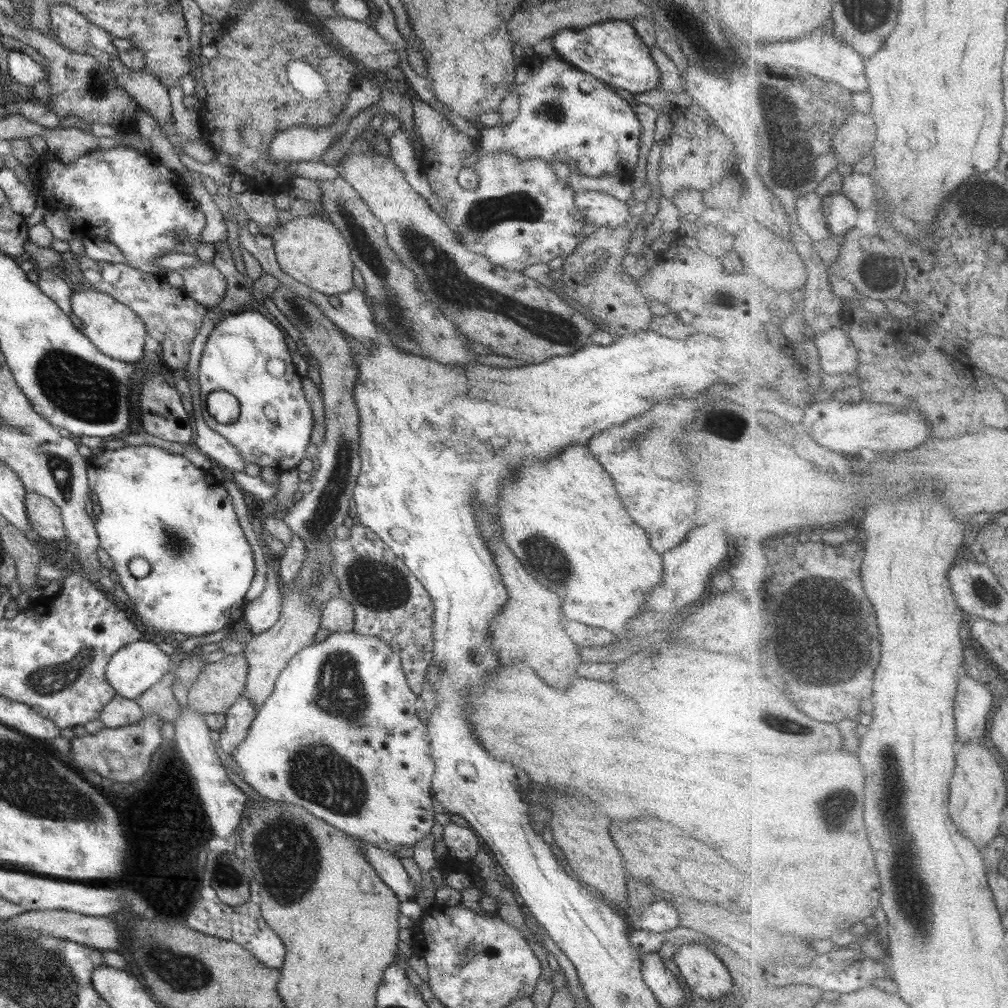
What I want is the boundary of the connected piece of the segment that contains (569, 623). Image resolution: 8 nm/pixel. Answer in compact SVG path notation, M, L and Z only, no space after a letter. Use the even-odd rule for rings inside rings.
M564 611L560 613L560 624L578 647L603 647L616 642L612 632L570 620Z

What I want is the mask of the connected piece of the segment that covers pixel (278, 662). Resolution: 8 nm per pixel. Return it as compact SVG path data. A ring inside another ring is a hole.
M295 577L284 593L280 618L273 627L256 633L247 643L243 655L248 663L248 676L243 690L245 696L258 710L274 692L276 679L286 668L289 660L303 648L314 643L314 635L320 628L322 604L313 604L309 596L303 594L303 588L297 586Z

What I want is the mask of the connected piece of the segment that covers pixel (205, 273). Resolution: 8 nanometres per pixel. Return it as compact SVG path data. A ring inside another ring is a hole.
M196 263L192 268L182 268L183 292L206 308L217 307L226 296L227 281L212 263Z

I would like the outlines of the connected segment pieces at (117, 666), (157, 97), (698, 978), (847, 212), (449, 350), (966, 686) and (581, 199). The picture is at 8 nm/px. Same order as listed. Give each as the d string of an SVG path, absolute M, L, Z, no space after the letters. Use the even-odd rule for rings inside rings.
M142 638L124 645L110 657L105 668L105 679L117 694L136 701L148 688L161 680L170 668L172 668L170 655L156 647L156 639Z
M86 47L81 52L94 56L102 66L109 68L114 73L118 85L129 92L138 105L143 106L159 120L160 128L174 133L175 125L172 122L169 90L162 85L159 78L150 72L128 68L118 57L102 52L99 48Z
M705 944L677 945L673 960L680 969L680 976L696 996L708 1002L730 996L732 974L726 963Z
M842 192L824 196L824 200L829 227L839 238L845 237L858 226L861 210L850 196Z
M342 177L332 180L315 180L320 188L320 204L323 215L332 221L348 241L353 265L362 273L365 292L372 300L374 322L402 352L440 361L442 364L461 367L477 363L474 353L467 347L470 341L457 330L451 320L446 319L436 305L430 303L418 291L416 277L402 264L390 248L385 235L385 226L370 210L366 201Z
M962 673L957 699L960 743L981 741L988 730L994 694L974 678Z
M575 191L575 207L597 227L618 228L631 220L625 202L598 191Z

